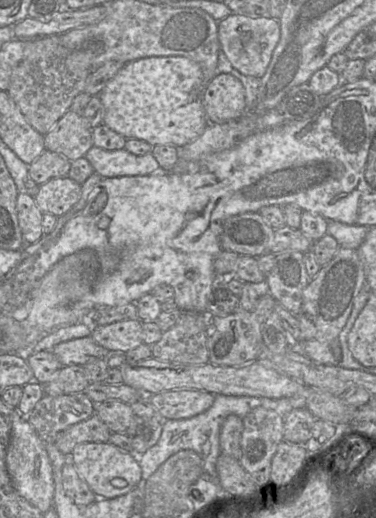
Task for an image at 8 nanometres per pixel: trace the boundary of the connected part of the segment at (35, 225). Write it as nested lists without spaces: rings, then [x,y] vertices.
[[[19,193],[16,199],[18,224],[25,244],[38,241],[43,236],[43,212],[38,208],[35,199],[27,193]]]

